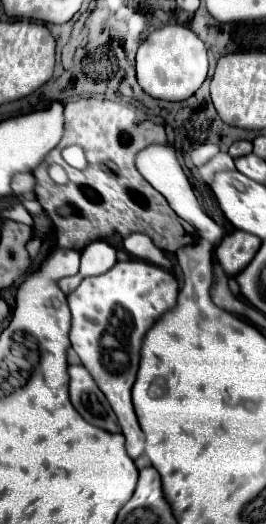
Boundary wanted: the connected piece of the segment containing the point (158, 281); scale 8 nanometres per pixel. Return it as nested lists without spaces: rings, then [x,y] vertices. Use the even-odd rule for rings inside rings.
[[[128,259],[118,261],[110,271],[94,277],[86,277],[76,291],[68,295],[72,311],[72,329],[70,341],[72,349],[82,359],[82,365],[96,379],[100,391],[106,395],[112,405],[122,435],[126,437],[126,451],[132,459],[144,451],[144,433],[136,421],[130,391],[136,381],[140,345],[146,331],[176,305],[178,283],[170,271],[156,267],[146,261]],[[126,311],[128,311],[128,331],[126,331]],[[114,313],[114,331],[110,329],[110,317]],[[114,339],[124,339],[124,343],[112,343]]]

